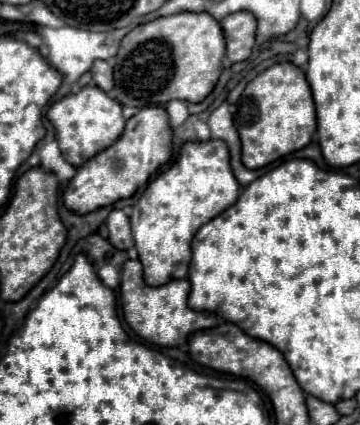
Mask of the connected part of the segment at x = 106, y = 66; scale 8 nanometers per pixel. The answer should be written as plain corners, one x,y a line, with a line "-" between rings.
97,61
97,63
93,63
91,73
93,73
93,83
99,89
103,89
105,93
113,89
113,67
111,67
109,61

